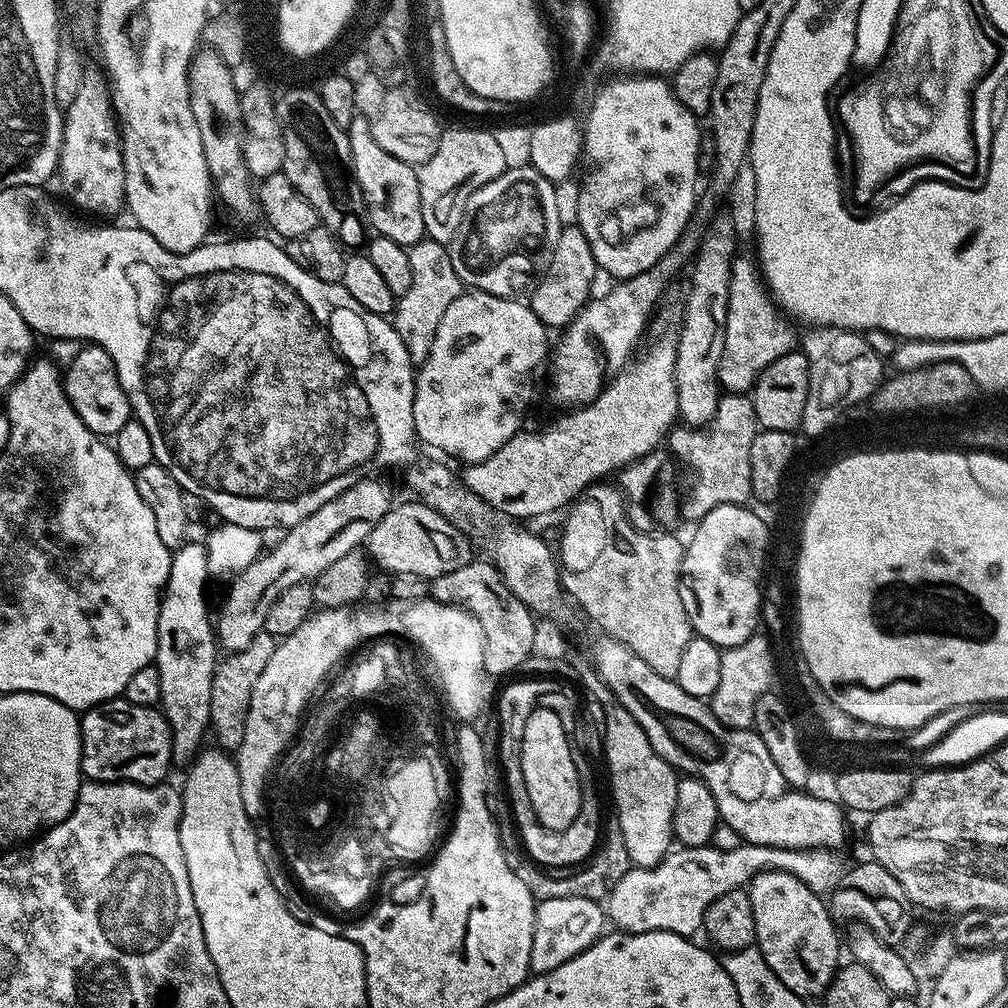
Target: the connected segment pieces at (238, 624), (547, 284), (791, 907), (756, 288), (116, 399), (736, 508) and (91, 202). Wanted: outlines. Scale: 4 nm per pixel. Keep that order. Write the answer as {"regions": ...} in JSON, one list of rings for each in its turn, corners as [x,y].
{"regions":[[[[369,477],[367,480],[360,480],[352,488],[346,489],[342,494],[324,503],[312,515],[308,515],[302,522],[293,524],[291,528],[283,533],[284,536],[272,549],[261,551],[250,566],[246,566],[241,572],[235,573],[232,585],[228,588],[228,597],[224,600],[224,605],[220,608],[220,613],[214,616],[214,631],[217,645],[225,653],[234,653],[244,650],[254,636],[264,631],[266,613],[270,611],[270,606],[274,606],[274,601],[278,599],[278,594],[282,590],[290,590],[290,586],[303,584],[315,580],[326,566],[331,566],[333,562],[338,562],[342,554],[350,554],[357,551],[365,543],[368,534],[382,517],[389,511],[394,503],[394,497],[389,486],[380,481],[383,479]]],[[[578,226],[561,227],[560,237],[552,251],[550,262],[544,267],[539,280],[531,289],[530,307],[532,313],[549,329],[563,329],[588,303],[592,288],[592,279],[598,273],[598,265],[590,250],[590,242],[586,242],[586,234]]],[[[787,870],[758,873],[747,883],[746,891],[750,910],[754,910],[755,947],[766,958],[766,966],[801,998],[823,997],[842,964],[842,936],[840,940],[829,905]]],[[[737,255],[732,262],[732,277],[726,310],[726,330],[720,359],[720,386],[732,394],[755,388],[756,380],[782,354],[797,347],[793,321],[776,307],[757,265],[748,256]]],[[[94,343],[81,347],[78,358],[70,362],[70,366],[63,373],[64,393],[68,401],[74,406],[78,418],[96,436],[101,438],[114,438],[126,422],[133,419],[134,413],[126,390],[122,390],[122,382],[116,373],[114,362],[104,348]]],[[[723,504],[710,510],[695,525],[692,541],[687,541],[682,561],[682,576],[686,586],[681,587],[682,606],[686,606],[688,620],[695,635],[704,636],[723,650],[746,642],[757,631],[756,623],[762,620],[762,585],[760,563],[764,560],[764,547],[770,544],[770,528],[760,516],[742,504]]],[[[85,75],[74,102],[63,113],[64,137],[60,147],[58,181],[72,204],[96,216],[112,216],[126,204],[124,159],[120,153],[120,129],[112,111],[110,89],[103,79]]]]}

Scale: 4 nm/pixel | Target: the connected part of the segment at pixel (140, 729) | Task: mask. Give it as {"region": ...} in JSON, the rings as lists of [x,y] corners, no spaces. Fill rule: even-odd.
{"region":[[[107,700],[97,708],[90,708],[79,717],[80,770],[92,782],[123,782],[155,786],[165,779],[172,764],[172,732],[163,711],[146,706],[134,706],[129,700]]]}

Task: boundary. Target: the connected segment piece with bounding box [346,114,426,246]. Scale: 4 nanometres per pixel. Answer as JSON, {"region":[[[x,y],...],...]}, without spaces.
{"region":[[[358,114],[346,131],[350,146],[352,174],[356,177],[360,193],[364,195],[367,223],[371,227],[373,224],[379,235],[405,246],[417,244],[425,239],[417,169],[413,165],[394,158],[394,154],[386,154],[386,150],[382,150],[382,146],[374,142],[369,117]]]}

